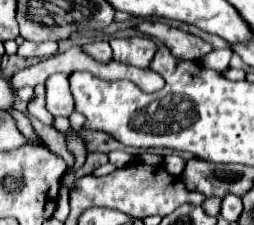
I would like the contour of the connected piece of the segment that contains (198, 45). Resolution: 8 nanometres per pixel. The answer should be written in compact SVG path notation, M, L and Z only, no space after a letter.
M141 22L135 26L135 30L139 30L141 34L147 36L155 36L159 38L175 58L183 58L183 60L201 60L205 54L209 54L213 48L211 44L207 44L205 40L177 30L173 26L161 24L161 22Z

